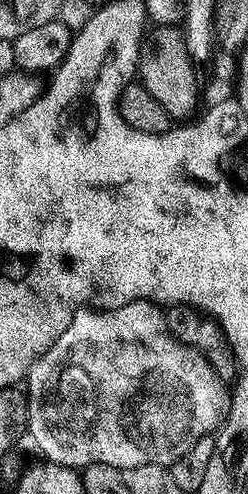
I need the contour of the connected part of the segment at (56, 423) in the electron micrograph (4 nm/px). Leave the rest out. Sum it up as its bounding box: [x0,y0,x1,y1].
[28,300,231,470]

